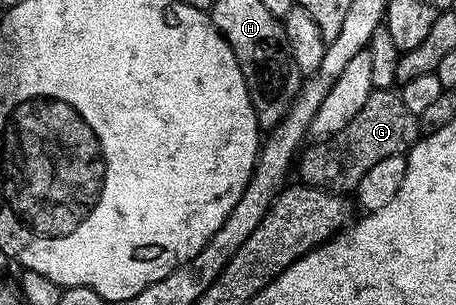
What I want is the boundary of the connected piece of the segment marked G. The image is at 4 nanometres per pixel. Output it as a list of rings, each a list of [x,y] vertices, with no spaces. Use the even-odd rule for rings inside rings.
[[[373,89],[370,98],[366,100],[365,106],[346,127],[330,137],[317,141],[316,145],[308,150],[306,148],[301,153],[298,160],[298,168],[300,164],[299,179],[314,188],[324,189],[336,195],[353,193],[358,182],[365,177],[371,166],[382,161],[383,158],[405,155],[419,138],[419,117],[416,117],[412,111],[407,109],[399,93],[393,89]]]

